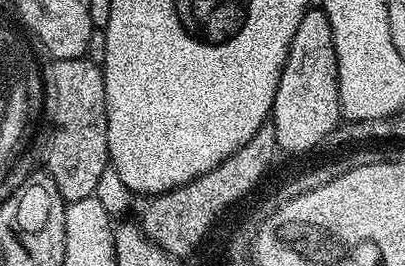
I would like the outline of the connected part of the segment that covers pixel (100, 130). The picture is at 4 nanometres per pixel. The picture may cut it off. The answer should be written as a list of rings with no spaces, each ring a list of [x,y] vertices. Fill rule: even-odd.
[[[89,58],[54,60],[50,77],[45,77],[48,89],[48,110],[54,123],[52,138],[46,144],[44,171],[56,182],[63,200],[80,202],[99,190],[102,175],[108,172],[108,118],[106,117],[106,87],[101,67]]]

